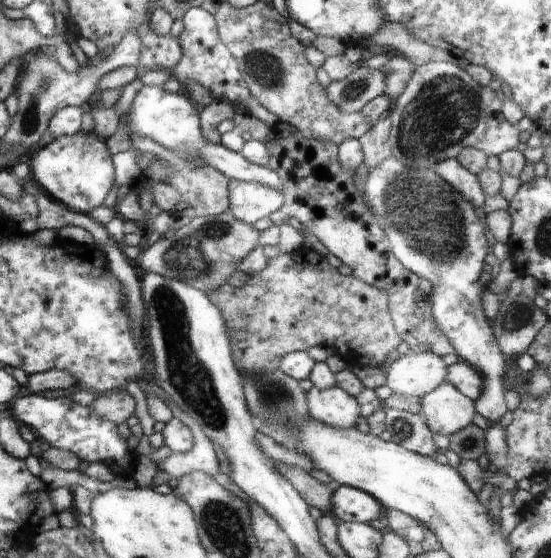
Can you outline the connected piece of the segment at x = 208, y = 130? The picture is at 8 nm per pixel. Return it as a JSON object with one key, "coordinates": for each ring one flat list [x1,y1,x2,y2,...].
{"coordinates":[[216,99,203,108,200,108,199,113,199,127,201,134,207,142,211,144,220,144,219,124,225,118,233,119,235,115,235,106,226,101,225,99]]}

